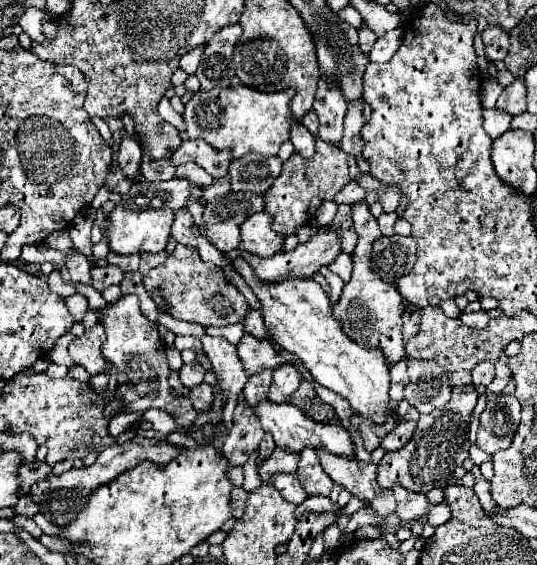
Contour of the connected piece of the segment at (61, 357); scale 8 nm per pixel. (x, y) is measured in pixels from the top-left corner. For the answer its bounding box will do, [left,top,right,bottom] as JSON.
[48,334,74,368]

